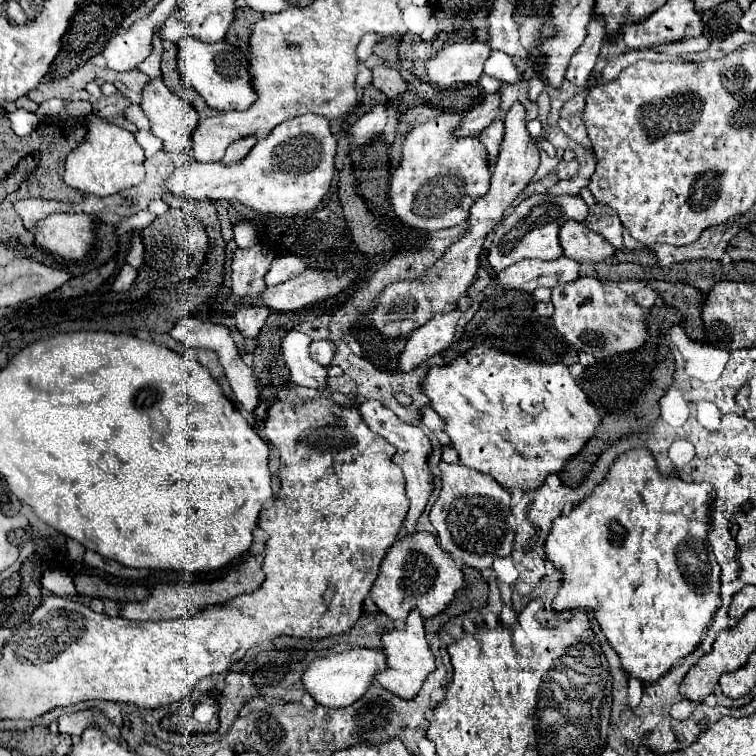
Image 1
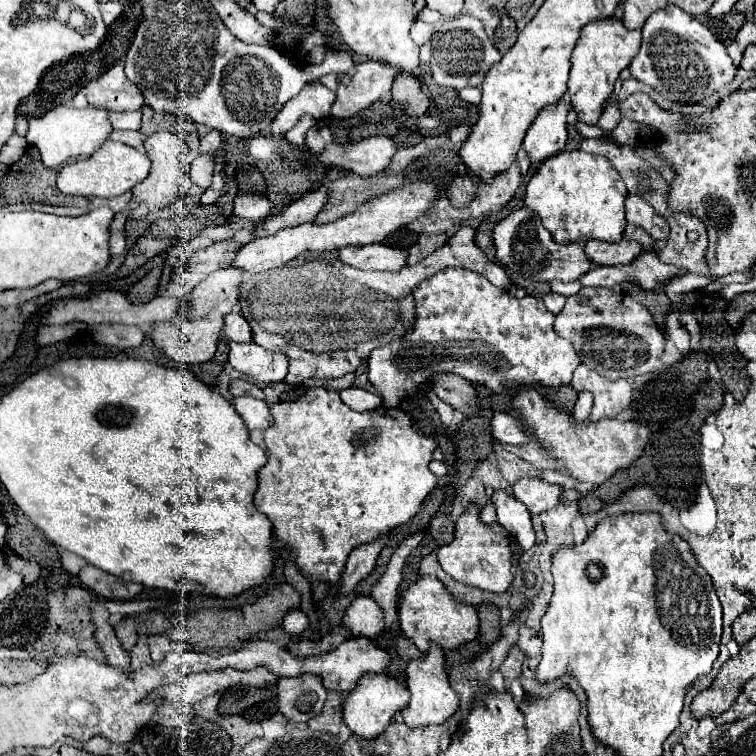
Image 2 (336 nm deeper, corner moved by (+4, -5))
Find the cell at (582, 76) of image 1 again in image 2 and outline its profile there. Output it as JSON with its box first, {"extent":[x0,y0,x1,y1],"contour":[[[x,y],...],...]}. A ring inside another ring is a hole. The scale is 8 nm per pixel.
{"extent":[522,102,568,164],"contour":[[[558,102],[554,106],[544,108],[534,124],[528,128],[524,136],[522,148],[526,150],[532,164],[542,162],[556,152],[562,152],[566,146],[566,116],[568,116],[568,102]]]}

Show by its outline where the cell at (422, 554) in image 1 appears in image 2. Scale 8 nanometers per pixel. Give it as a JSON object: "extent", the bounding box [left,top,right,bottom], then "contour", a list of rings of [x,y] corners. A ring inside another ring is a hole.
{"extent":[400,576,478,652],"contour":[[[422,576],[418,578],[418,582],[414,582],[402,596],[400,602],[400,626],[404,630],[404,634],[422,650],[428,652],[428,644],[436,642],[440,644],[444,650],[456,650],[458,646],[472,642],[478,636],[478,614],[472,606],[462,604],[462,602],[454,602],[452,596],[446,592],[446,588],[442,586],[440,580],[436,580],[434,576]]]}

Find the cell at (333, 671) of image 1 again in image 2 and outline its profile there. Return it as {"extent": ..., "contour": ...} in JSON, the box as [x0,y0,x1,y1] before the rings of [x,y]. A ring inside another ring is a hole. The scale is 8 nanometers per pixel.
{"extent":[342,674,410,740],"contour":[[[364,674],[356,690],[346,696],[342,704],[344,708],[342,716],[344,716],[346,726],[356,736],[362,736],[364,740],[374,740],[376,736],[380,736],[380,732],[388,728],[394,714],[402,712],[408,706],[408,700],[410,700],[410,692],[404,686],[400,686],[390,674]]]}

